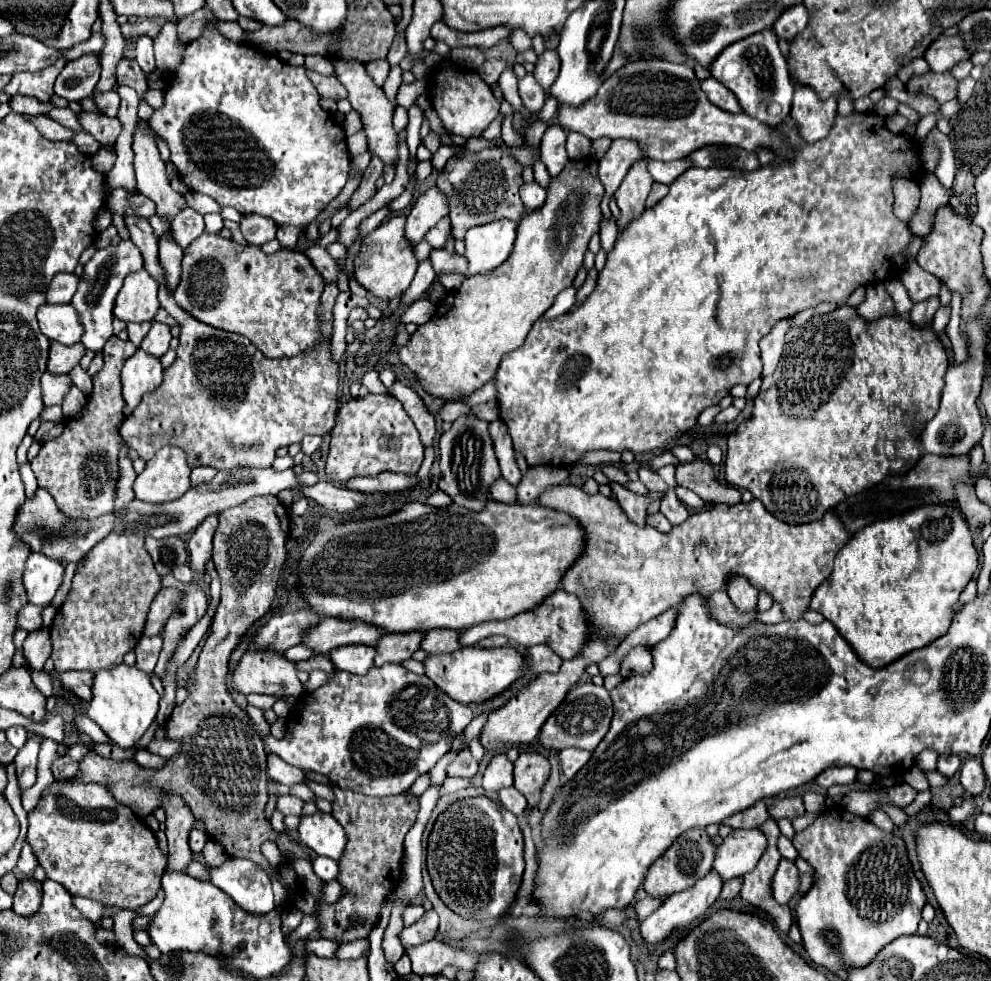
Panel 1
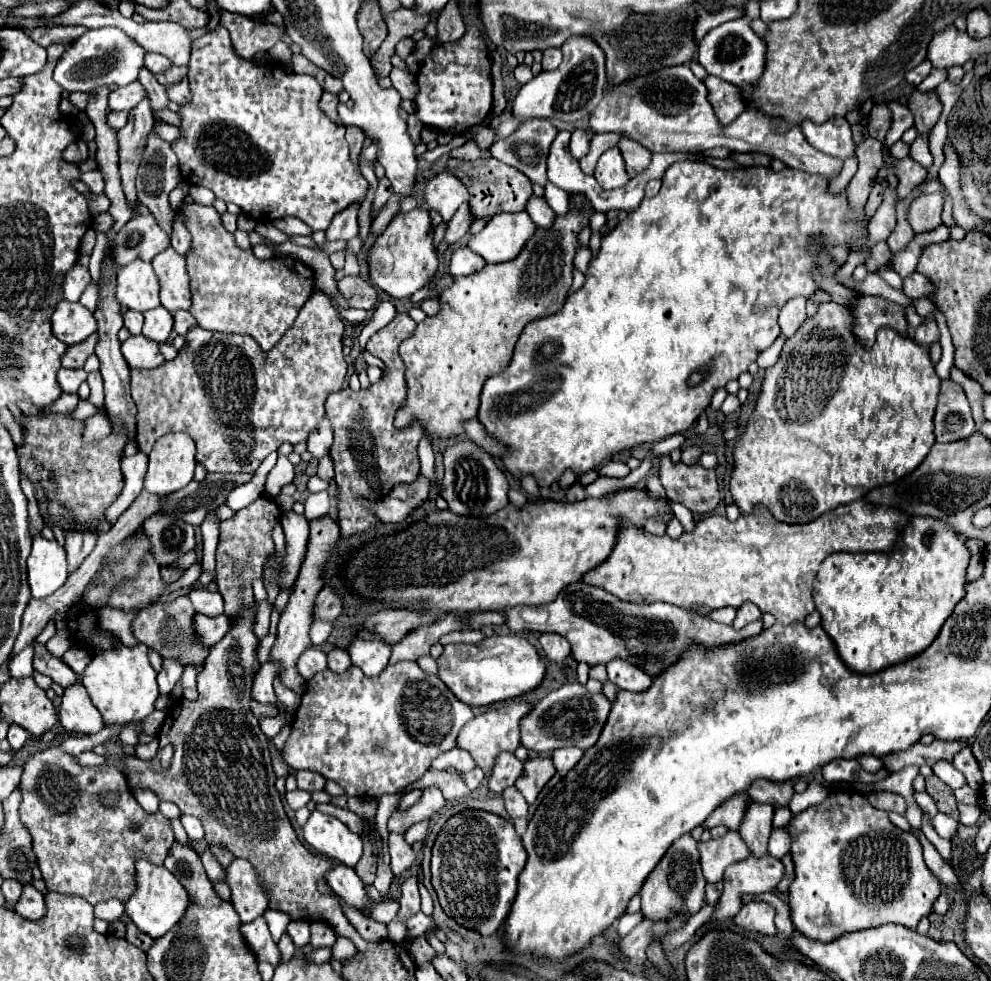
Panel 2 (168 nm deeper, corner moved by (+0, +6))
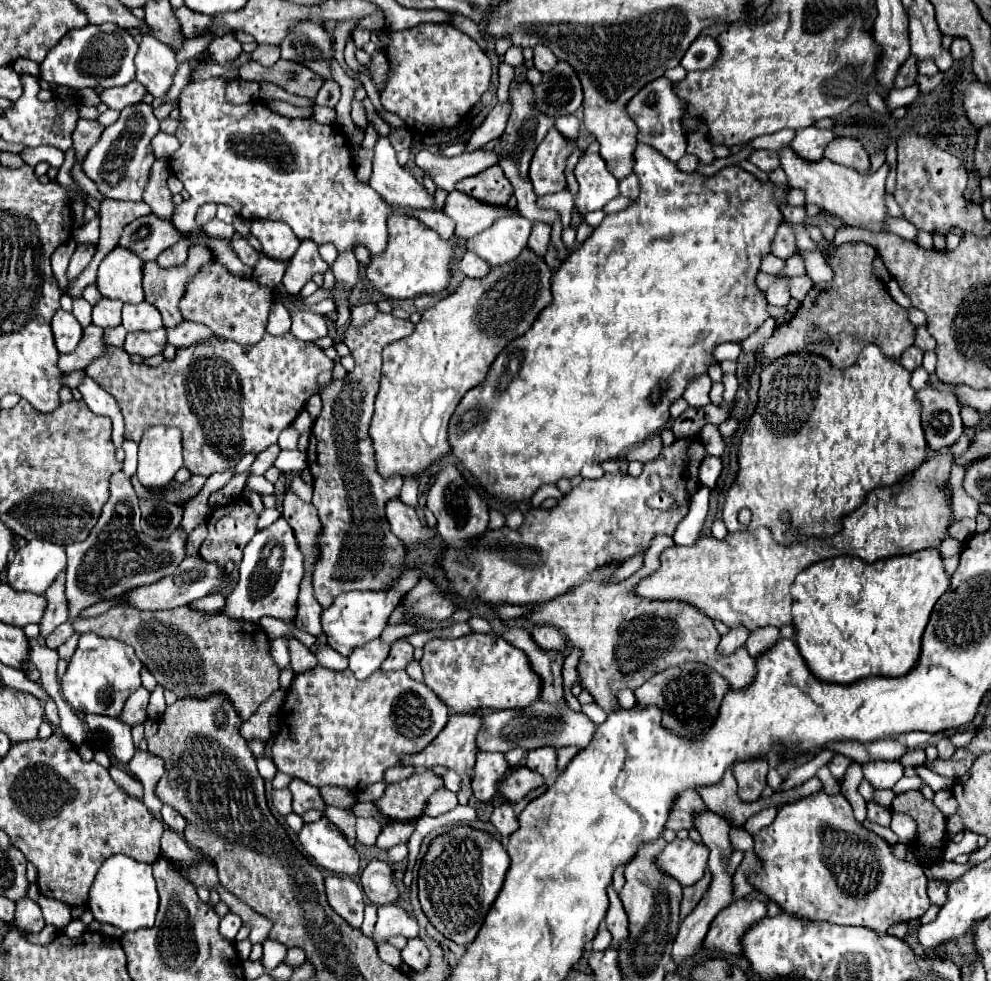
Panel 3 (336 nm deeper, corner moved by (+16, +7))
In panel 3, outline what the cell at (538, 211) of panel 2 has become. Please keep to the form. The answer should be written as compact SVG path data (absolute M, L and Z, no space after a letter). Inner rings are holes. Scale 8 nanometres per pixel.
M534 223L534 227L532 227L532 237L530 237L528 247L530 247L538 257L544 257L546 251L548 251L548 243L550 243L550 227L544 225L544 223Z

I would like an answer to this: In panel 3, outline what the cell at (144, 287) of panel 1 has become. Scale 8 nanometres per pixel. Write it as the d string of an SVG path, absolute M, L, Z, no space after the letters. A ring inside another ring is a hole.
M114 247L100 263L98 267L98 291L108 297L108 299L120 299L124 303L140 303L144 301L144 291L142 291L142 265L144 261L132 253L130 249L124 247Z

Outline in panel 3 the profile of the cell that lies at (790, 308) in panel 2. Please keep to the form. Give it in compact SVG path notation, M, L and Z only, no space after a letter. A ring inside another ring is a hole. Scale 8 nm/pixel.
M778 279L774 281L768 289L766 289L766 299L770 305L776 307L786 307L790 301L790 291L788 291L788 281L786 279Z

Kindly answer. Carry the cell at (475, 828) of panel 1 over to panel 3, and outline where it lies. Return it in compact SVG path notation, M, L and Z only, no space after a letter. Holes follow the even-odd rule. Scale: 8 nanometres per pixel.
M456 825L432 841L420 865L418 887L424 915L446 939L460 945L472 943L502 889L508 865L510 857L498 839L468 825Z

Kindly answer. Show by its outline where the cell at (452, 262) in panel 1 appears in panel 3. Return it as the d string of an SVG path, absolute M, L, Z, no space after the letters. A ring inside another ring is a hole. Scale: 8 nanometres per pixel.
M466 253L464 259L460 261L460 271L464 271L468 277L472 279L480 279L480 277L486 277L490 273L490 265L480 259L476 253Z

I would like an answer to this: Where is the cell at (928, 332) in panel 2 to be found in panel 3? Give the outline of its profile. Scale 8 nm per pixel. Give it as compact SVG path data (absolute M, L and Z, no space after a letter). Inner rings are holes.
M914 345L910 347L910 349L906 349L904 353L902 353L902 357L900 357L900 361L898 361L906 371L914 371L914 369L918 369L920 365L922 365L922 353L920 353L920 349L916 349Z

